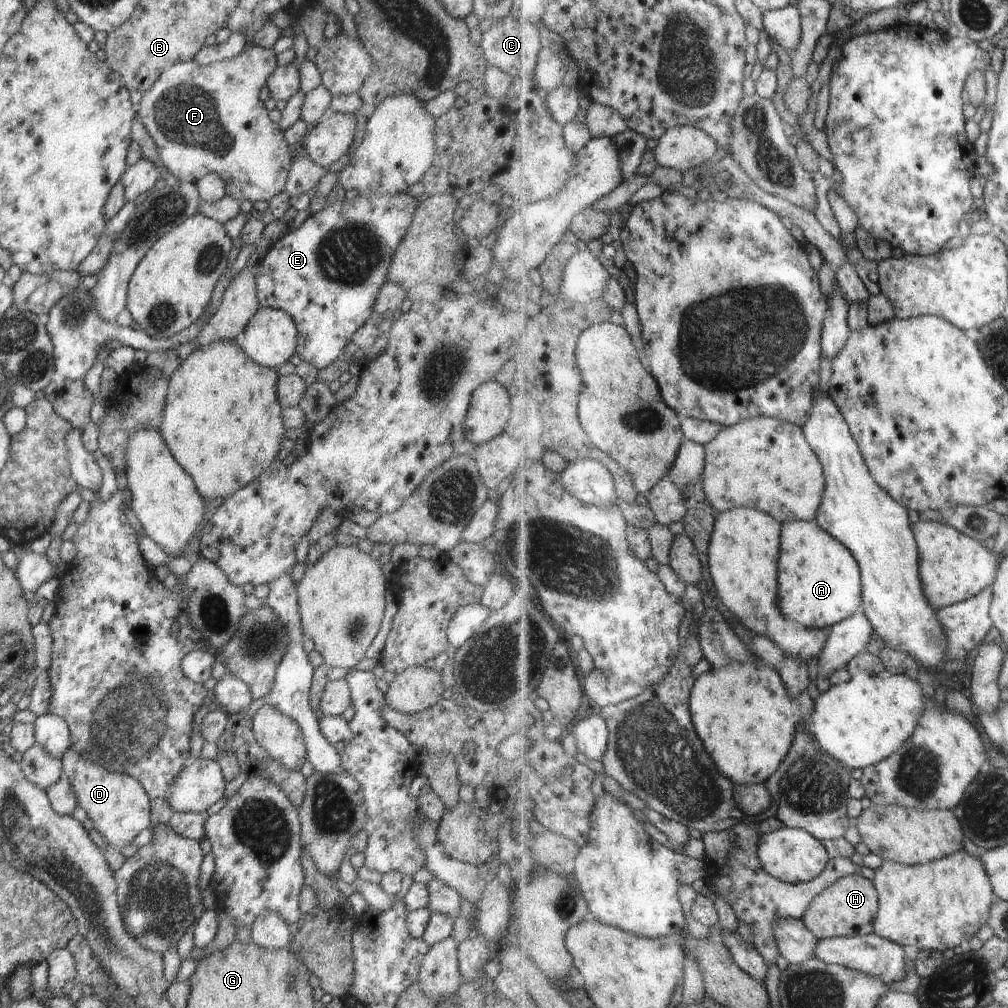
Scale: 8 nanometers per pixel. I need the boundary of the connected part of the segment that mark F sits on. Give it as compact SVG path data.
M248 45L244 52L240 52L238 56L233 58L228 58L225 60L220 60L219 62L214 62L210 65L198 64L196 60L180 62L176 65L172 65L170 69L162 72L162 75L156 83L147 92L143 93L142 101L139 103L137 114L140 116L138 120L142 122L142 126L146 128L149 136L152 136L154 140L154 145L156 146L158 156L161 160L163 166L170 172L173 176L176 176L180 181L187 181L196 183L200 178L206 176L206 174L213 173L224 181L227 188L227 195L232 196L241 205L245 201L250 202L269 202L278 196L283 191L285 191L285 185L287 182L287 177L290 172L290 168L293 162L293 157L290 154L288 145L285 142L283 131L280 129L277 123L272 123L269 120L268 111L265 108L265 104L260 100L259 93L262 90L262 86L267 85L268 76L276 70L277 55L274 50L262 48L260 46Z

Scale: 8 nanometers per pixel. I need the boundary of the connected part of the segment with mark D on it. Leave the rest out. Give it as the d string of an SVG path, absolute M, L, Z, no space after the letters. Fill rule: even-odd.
M72 748L64 752L61 762L63 775L70 782L79 806L86 811L93 828L112 844L112 848L120 850L132 845L140 832L152 826L152 800L133 777L120 772L108 772L106 766L92 762Z

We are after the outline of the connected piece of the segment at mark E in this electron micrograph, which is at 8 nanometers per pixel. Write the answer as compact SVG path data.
M394 192L389 194L382 194L382 196L376 196L376 194L358 194L356 198L348 200L344 198L342 202L334 202L334 204L326 205L323 210L320 210L317 214L310 214L308 219L300 228L286 233L283 238L278 239L272 247L268 250L268 253L253 269L253 274L256 276L256 297L261 308L274 308L286 312L288 316L292 318L294 325L297 329L297 348L300 358L306 361L318 370L327 368L330 364L344 353L344 351L350 350L348 347L348 341L353 338L356 330L359 330L369 319L374 312L373 305L375 299L380 294L380 290L384 284L388 281L388 268L392 264L392 256L398 248L398 244L404 240L406 232L410 224L412 224L412 218L417 210L417 198L409 195L407 192Z

